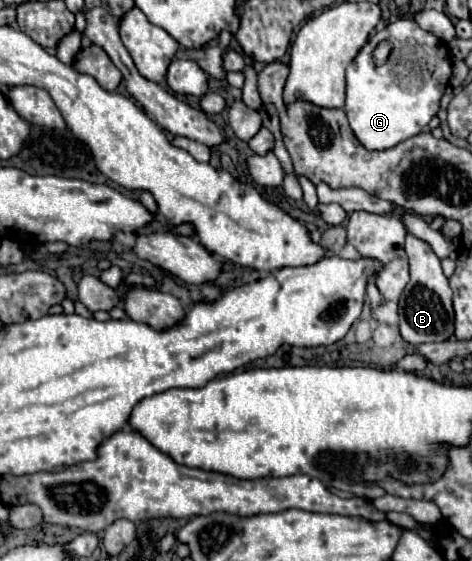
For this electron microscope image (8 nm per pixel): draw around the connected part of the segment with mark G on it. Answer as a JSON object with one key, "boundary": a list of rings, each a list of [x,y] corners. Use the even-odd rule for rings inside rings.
{"boundary":[[[399,19],[375,33],[347,67],[345,113],[355,137],[369,151],[389,149],[413,135],[419,135],[439,111],[439,101],[451,77],[451,55],[447,45],[433,37],[433,33],[423,31],[419,25],[415,25],[411,33],[411,29],[405,27],[405,21],[407,19]],[[385,39],[393,39],[395,49],[387,63],[375,65],[373,49]],[[411,39],[415,39],[415,49],[401,49],[407,47],[407,41]]]}

